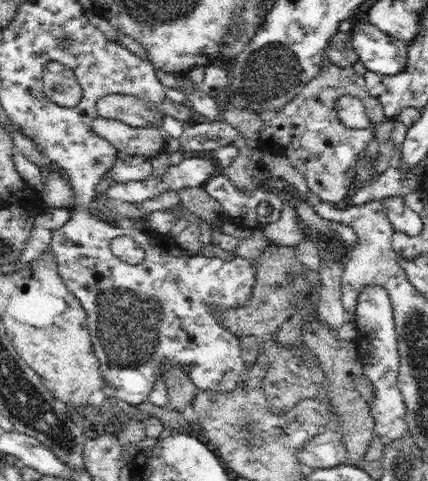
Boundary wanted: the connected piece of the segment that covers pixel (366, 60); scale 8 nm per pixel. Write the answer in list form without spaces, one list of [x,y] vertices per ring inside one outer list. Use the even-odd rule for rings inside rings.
[[[352,23],[351,44],[367,70],[397,75],[407,65],[407,43],[379,30],[371,23]]]

